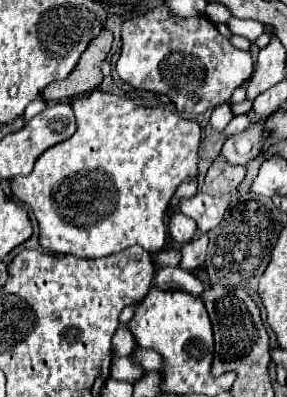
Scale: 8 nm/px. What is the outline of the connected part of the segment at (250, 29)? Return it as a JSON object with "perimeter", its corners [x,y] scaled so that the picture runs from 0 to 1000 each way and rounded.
{"perimeter":[[[801,45],[787,55],[787,65],[801,71],[808,86],[836,86],[850,96],[864,96],[871,106],[885,106],[913,81],[920,81],[920,65],[906,65],[906,55],[892,50],[829,50],[829,45]]]}

